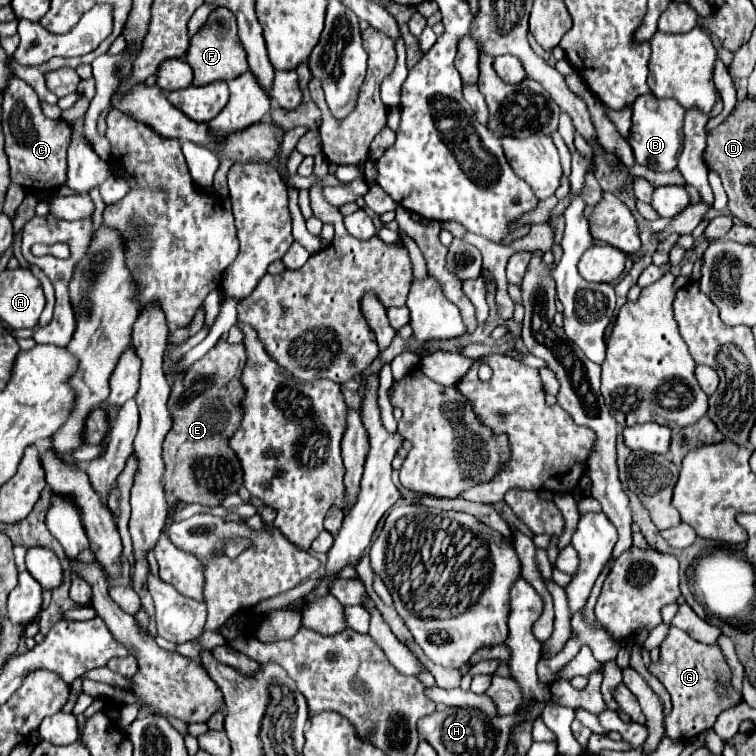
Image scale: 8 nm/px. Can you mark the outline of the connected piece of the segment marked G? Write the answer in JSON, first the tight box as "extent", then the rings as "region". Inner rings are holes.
{"extent":[641,623,743,742],"region":[[[661,623],[649,633],[647,640],[641,645],[647,650],[659,647],[661,644],[661,658],[659,662],[653,662],[649,666],[649,672],[653,672],[659,682],[667,688],[667,692],[671,694],[671,714],[665,716],[663,726],[665,726],[665,734],[669,738],[687,742],[695,736],[699,736],[703,730],[713,728],[717,716],[739,704],[743,700],[741,692],[737,692],[731,686],[731,668],[723,656],[723,652],[719,650],[719,646],[707,646],[701,644],[697,640],[693,640],[691,636],[687,636],[683,630],[679,628],[669,628],[670,626]],[[717,684],[723,684],[727,688],[727,694],[719,694],[717,692]]]}

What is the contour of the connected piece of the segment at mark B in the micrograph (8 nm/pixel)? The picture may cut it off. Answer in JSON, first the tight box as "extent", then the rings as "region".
{"extent":[627,92,685,172],"region":[[[651,92],[637,98],[637,102],[633,104],[631,136],[627,138],[627,142],[635,152],[637,164],[647,166],[655,172],[669,172],[677,168],[681,136],[683,136],[683,116],[685,116],[685,110],[677,106],[677,102],[673,100],[659,100]]]}

